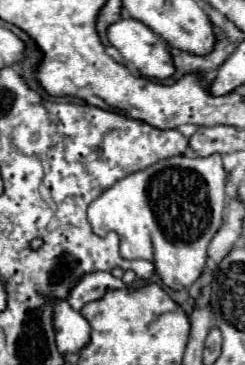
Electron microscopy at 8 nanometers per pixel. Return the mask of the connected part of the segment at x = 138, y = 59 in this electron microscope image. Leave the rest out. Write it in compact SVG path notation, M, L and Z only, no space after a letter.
M122 18L112 24L108 28L108 40L146 78L166 80L176 72L166 42L134 18Z

